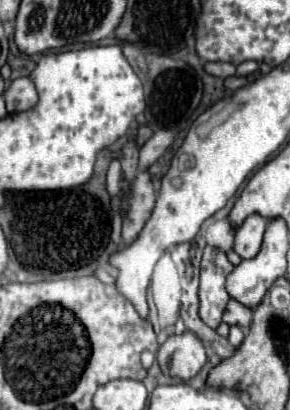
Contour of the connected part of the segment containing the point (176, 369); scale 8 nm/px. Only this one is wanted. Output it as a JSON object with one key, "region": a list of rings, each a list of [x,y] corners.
{"region":[[[193,332],[169,336],[157,350],[157,362],[167,376],[191,380],[207,362],[205,348]]]}

